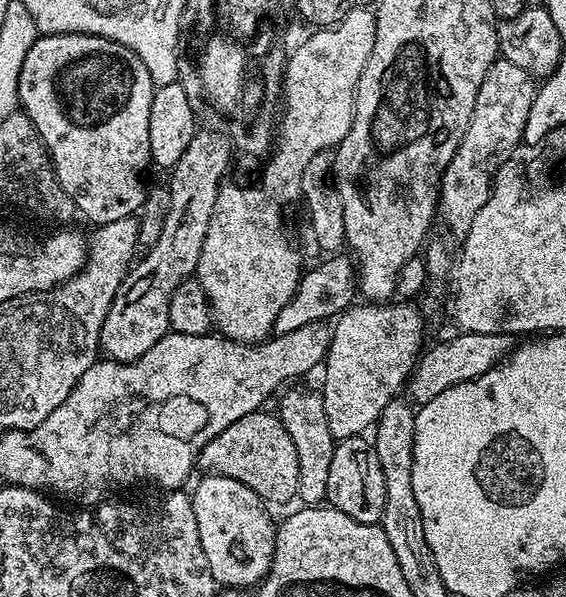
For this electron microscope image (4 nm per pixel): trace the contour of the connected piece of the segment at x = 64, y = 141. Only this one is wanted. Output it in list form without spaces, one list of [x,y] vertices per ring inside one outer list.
[[[45,34],[37,37],[30,52],[26,52],[26,60],[22,64],[22,72],[18,76],[19,109],[34,124],[34,128],[38,128],[44,141],[44,147],[47,148],[48,156],[52,160],[58,184],[66,192],[66,196],[70,196],[73,207],[79,213],[81,210],[96,226],[110,224],[114,220],[131,218],[139,211],[144,202],[146,182],[143,182],[140,177],[143,176],[144,169],[152,162],[150,156],[150,100],[153,89],[152,77],[150,72],[146,72],[146,64],[142,64],[142,60],[138,60],[138,56],[134,52],[130,52],[130,48],[109,38],[93,34]]]

